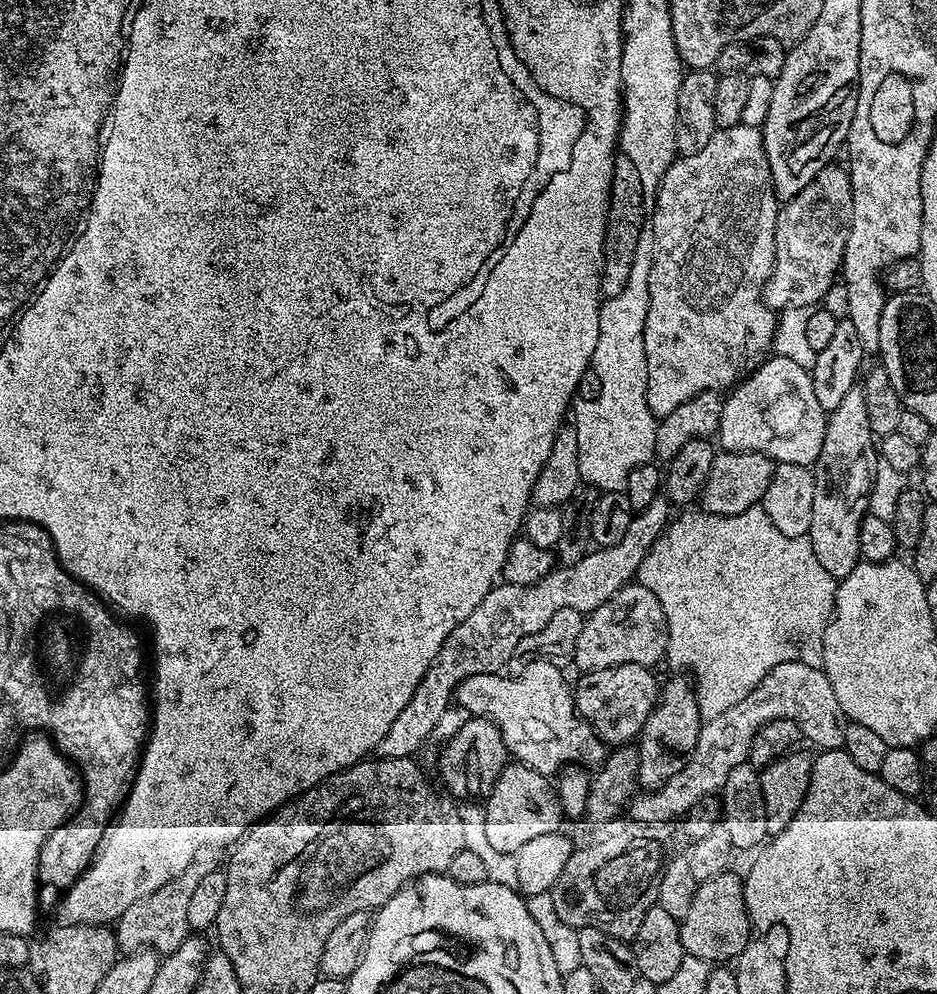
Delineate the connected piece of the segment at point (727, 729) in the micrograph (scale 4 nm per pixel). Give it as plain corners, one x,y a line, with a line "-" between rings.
800,660
782,662
770,668
766,678
762,678
760,685
746,694
742,702
718,714
718,718
701,723
698,742
684,761
682,770
678,770
678,774
674,774
674,778
667,780
660,788
637,795
630,805
633,818
640,824
664,824
675,816
676,819
683,817
694,806
694,802
717,795
730,770
747,761
754,734
775,720
794,722
800,727
801,737
807,743
809,740
817,744
817,749
840,750
844,747
846,717
842,706
838,706
834,686
830,686
830,678
823,668
806,666

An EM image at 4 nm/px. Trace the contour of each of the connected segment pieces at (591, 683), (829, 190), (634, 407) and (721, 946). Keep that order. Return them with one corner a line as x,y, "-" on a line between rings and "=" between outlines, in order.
615,664
606,670
583,673
579,677
581,680
575,681
576,711
599,734
605,745
628,746
639,737
646,718
650,718
650,714
656,708
657,701
660,698
661,685
656,684
652,672
651,667
642,664
=
833,162
827,164
822,170
818,170
818,174
814,174
812,181
807,184
802,191
793,198
793,200
787,201
781,207
778,218
776,219
776,249
774,250
774,266
772,267
772,273
770,278
766,282
764,287
764,303
768,305
769,308
773,310
783,310
790,307
800,307
800,306
812,306
819,305
820,300
828,291
832,288
832,283
837,283
838,273
841,271
842,265
844,263
844,251
846,250
846,238
850,238
850,226
852,225
852,215
854,214
854,198
852,197
852,183
848,177
847,167
838,166
839,163
=
642,242
634,254
634,267
622,294
607,297
601,303
598,318
598,346
594,346
591,375
596,375
600,389
593,400
577,399
570,408
570,422
578,434
578,470
581,481
593,489
605,492
623,492
628,487
630,474
638,466
653,463
656,456
656,426
658,418
646,402
646,310
650,310
650,270
656,248
650,242
=
729,870
721,876
699,881
690,910
679,917
682,946
685,953
694,958
709,962
732,962
740,957
749,940
753,939
754,929
744,901
744,881
734,872

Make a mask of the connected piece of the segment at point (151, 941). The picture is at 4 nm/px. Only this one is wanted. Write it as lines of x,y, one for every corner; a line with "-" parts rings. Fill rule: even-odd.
197,858
193,864
186,866
178,878
170,878
166,886
158,886
154,894
146,894
146,898
138,898
126,914
122,914
119,920
115,921
114,931
116,934
116,946
121,953
143,952
151,950
157,954
167,954
178,950
182,942
190,934
186,910
190,903
190,898
194,894
194,889
198,882
210,870
210,864
204,858

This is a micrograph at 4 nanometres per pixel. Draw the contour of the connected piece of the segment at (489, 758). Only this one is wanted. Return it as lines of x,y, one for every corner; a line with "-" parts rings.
470,718
466,726
447,737
445,744
448,745
440,752
440,780
445,784
447,795
464,802
487,798
510,756
508,747
502,742
500,727
491,720

